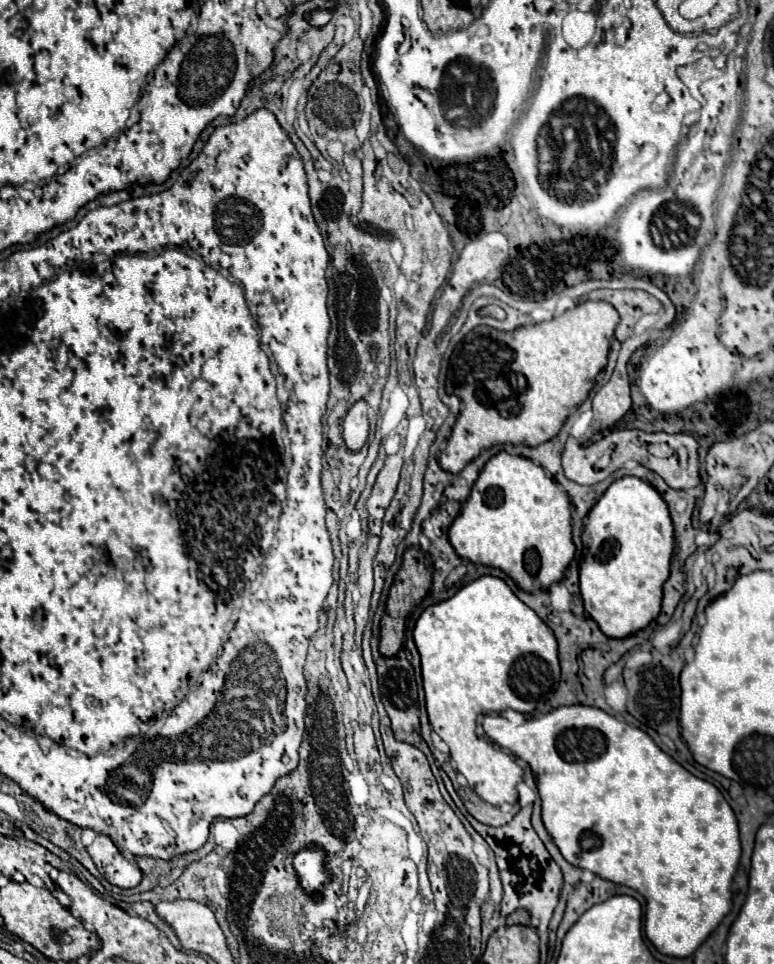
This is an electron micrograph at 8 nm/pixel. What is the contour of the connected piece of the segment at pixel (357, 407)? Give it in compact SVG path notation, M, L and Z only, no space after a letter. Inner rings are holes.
M356 401L344 417L344 443L350 451L358 451L368 439L368 403Z

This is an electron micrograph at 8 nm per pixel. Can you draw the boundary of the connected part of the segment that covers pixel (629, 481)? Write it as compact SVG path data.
M622 477L614 481L592 507L592 513L588 513L582 543L584 557L580 561L580 593L586 613L598 623L602 633L622 639L644 629L652 619L656 619L662 603L662 585L670 575L670 559L674 553L674 525L660 493L648 481L638 477Z

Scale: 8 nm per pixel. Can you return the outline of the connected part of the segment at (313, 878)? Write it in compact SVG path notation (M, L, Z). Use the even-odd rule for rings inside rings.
M310 847L294 857L294 869L298 871L300 885L312 895L318 893L320 887L328 881L328 875L324 871L324 851L320 847Z

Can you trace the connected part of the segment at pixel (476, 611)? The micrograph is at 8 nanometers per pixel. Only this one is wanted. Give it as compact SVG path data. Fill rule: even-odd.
M484 575L454 597L426 607L416 621L414 641L422 659L428 717L434 731L448 743L456 769L468 779L468 787L490 805L514 805L516 785L524 771L508 753L478 737L476 719L480 713L510 707L534 713L548 701L560 681L554 633L512 593L504 579Z

